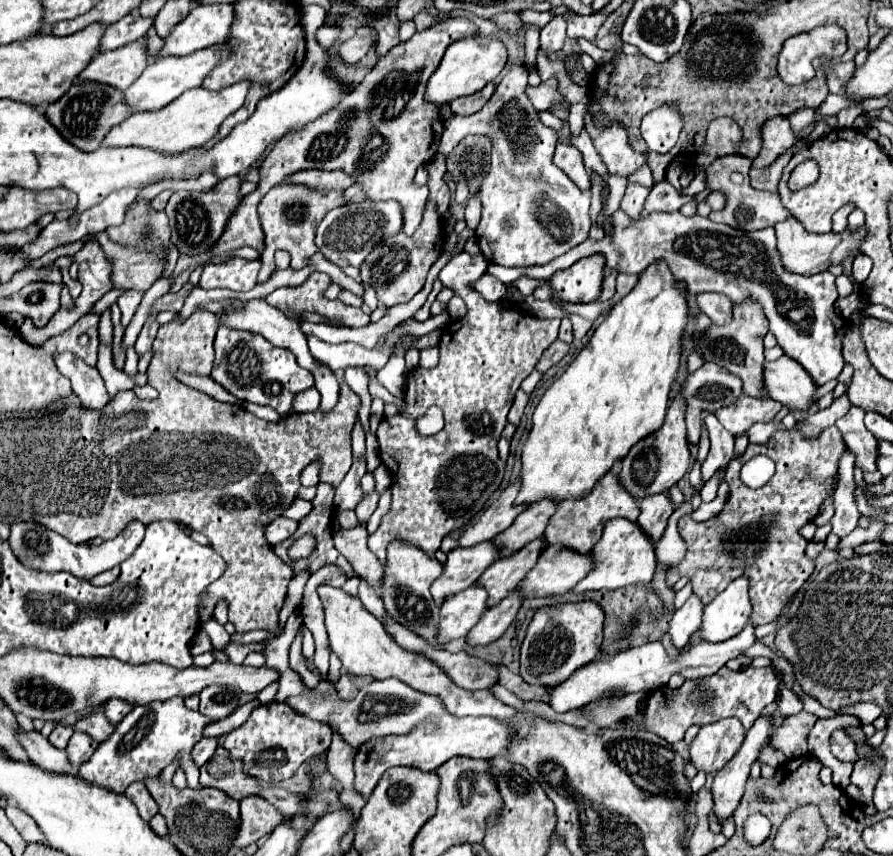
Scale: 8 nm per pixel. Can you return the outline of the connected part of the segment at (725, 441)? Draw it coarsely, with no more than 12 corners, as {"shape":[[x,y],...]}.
{"shape":[[705,418],[711,450],[701,466],[703,480],[733,458],[733,436],[717,422]]}

